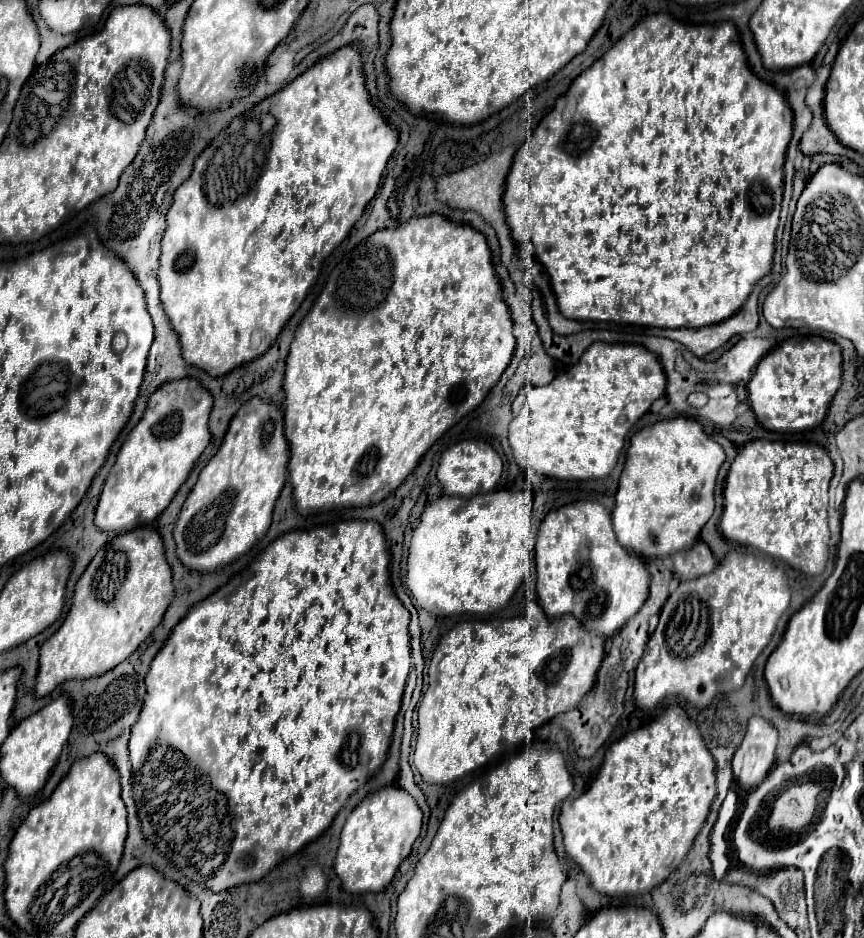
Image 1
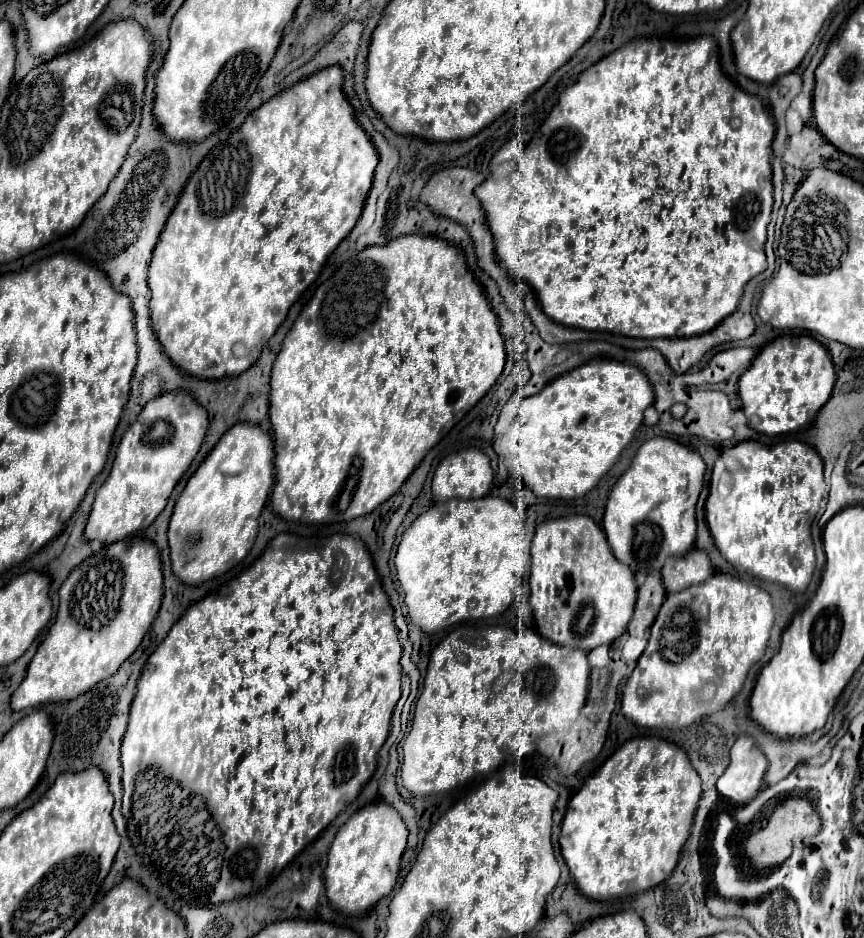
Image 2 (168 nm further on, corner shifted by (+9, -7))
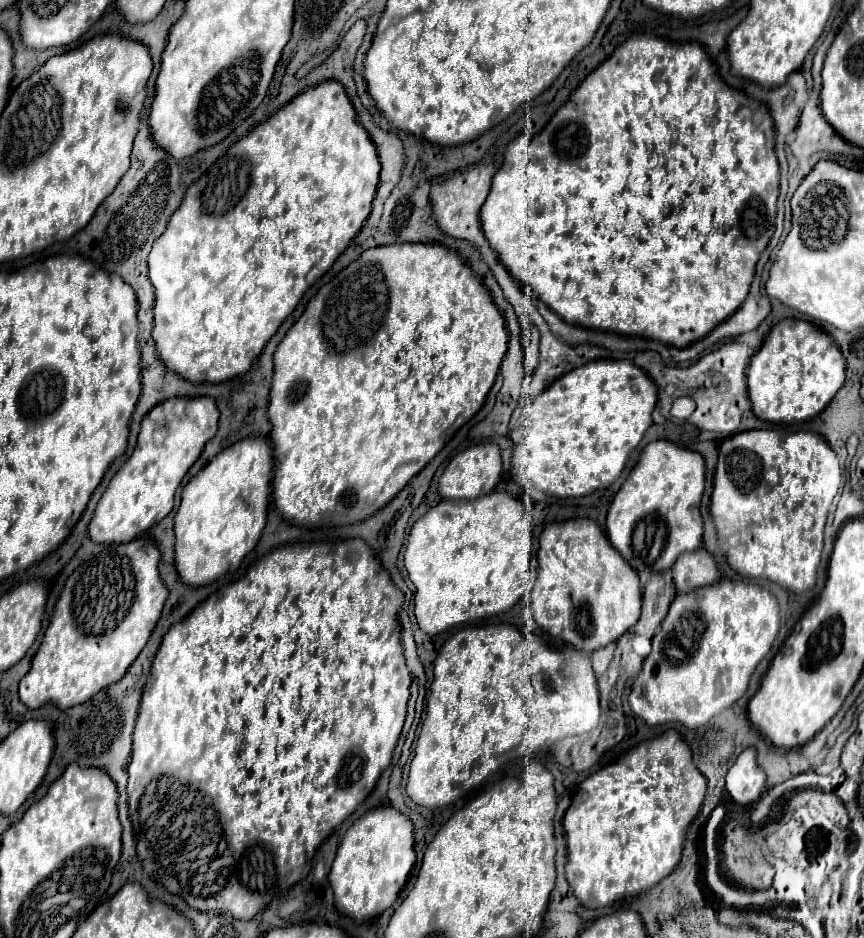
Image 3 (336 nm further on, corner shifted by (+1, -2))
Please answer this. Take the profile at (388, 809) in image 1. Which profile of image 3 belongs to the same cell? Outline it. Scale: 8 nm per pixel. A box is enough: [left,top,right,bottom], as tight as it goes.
[328,805,414,921]

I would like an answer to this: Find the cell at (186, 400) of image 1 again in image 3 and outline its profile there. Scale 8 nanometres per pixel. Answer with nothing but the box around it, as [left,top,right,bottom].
[88,397,218,543]

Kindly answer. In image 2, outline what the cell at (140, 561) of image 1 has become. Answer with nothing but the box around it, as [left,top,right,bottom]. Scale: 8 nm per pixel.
[12,536,162,710]

